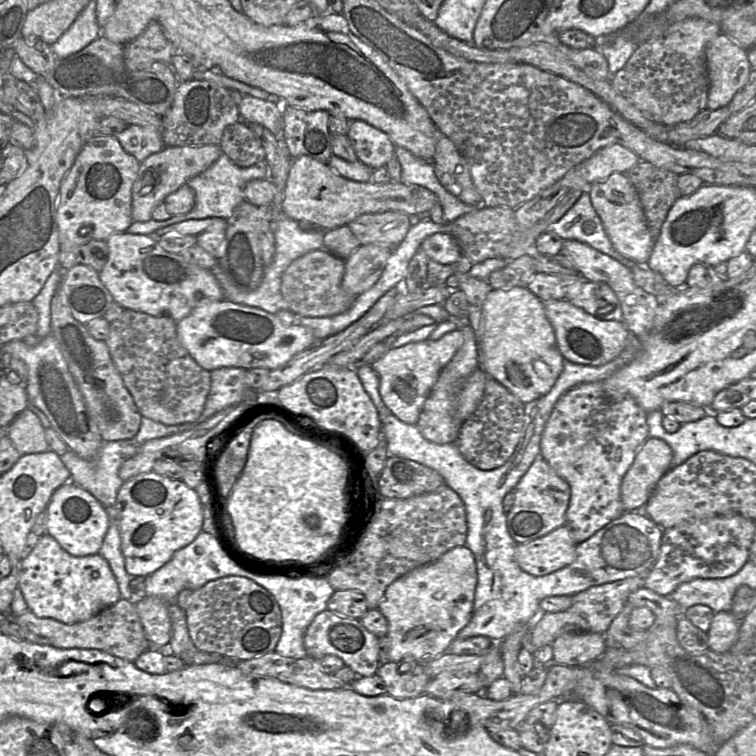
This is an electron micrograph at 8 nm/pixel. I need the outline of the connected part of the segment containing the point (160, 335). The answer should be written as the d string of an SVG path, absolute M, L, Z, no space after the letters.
M124 309L122 315L109 324L105 340L111 359L141 416L165 425L194 422L204 409L211 387L211 372L202 368L182 346L177 337L176 323L168 317Z

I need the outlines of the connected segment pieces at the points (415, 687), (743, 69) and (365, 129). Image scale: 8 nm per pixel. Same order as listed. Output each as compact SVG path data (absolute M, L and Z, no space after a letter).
M388 662L379 665L376 675L385 683L388 695L398 699L413 698L425 694L425 687L431 680L424 665L418 664L411 670L411 665Z
M724 33L709 42L705 51L709 78L707 109L728 106L747 83L752 67L747 51Z
M350 121L347 135L358 160L373 170L386 166L395 154L390 137L365 121Z

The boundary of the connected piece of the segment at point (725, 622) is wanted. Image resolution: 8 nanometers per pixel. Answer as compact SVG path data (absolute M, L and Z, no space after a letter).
M731 611L714 612L708 635L708 648L715 653L728 653L738 639L740 621Z

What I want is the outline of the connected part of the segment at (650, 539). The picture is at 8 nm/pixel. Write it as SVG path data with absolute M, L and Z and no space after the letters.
M631 334L628 341L627 341L627 344L626 344L625 348L622 350L622 352L615 359L613 359L612 361L608 362L605 365L588 366L588 365L572 363L570 361L567 361L564 359L563 371L560 374L560 376L558 377L554 386L550 389L550 391L548 393L546 393L545 395L539 397L538 399L535 399L535 400L525 404L524 426L522 429L522 435L520 437L519 443L518 443L515 451L513 452L511 457L502 466L495 468L495 469L492 469L492 470L482 470L482 469L472 465L459 452L455 443L437 444L437 443L434 443L434 442L431 442L431 441L425 439L423 437L423 435L421 434L421 432L418 429L416 424L407 424L407 423L401 421L391 411L390 411L390 413L388 413L386 415L380 416L382 439L384 440L384 442L387 446L387 450L388 450L389 454L395 455L395 456L400 456L400 457L407 458L410 460L414 460L416 462L419 462L420 464L423 464L427 467L430 467L430 468L436 470L437 472L439 472L442 475L442 477L445 480L445 483L449 487L451 487L461 497L462 501L464 502L465 509L466 509L466 517L467 517L467 539L466 539L465 546L467 546L472 551L472 553L474 554L474 557L475 557L476 570L477 570L477 586L476 586L475 596L474 596L474 606L473 606L472 617L471 617L469 623L458 633L457 638L467 639L467 638L475 637L475 636L485 636L485 637L489 638L493 642L493 644L499 643L507 635L512 633L518 626L521 626L523 624L528 624L528 625L530 625L530 630L531 630L533 625L534 625L535 619L538 618L539 615L543 615L544 613L546 613L540 609L540 602L542 599L544 599L546 597L561 596L561 595L572 596L574 594L582 592L582 591L584 591L590 587L593 587L593 586L603 585L606 583L615 582L618 580L622 580L625 578L629 578L629 577L633 577L633 576L637 576L637 575L641 575L641 574L648 575L648 573L654 567L654 565L658 559L659 552L660 552L660 547L661 547L661 542L662 542L662 537L663 537L663 529L660 526L658 526L655 522L653 522L648 516L646 516L644 513L644 509L642 508L640 511L625 512L620 517L611 521L609 524L607 524L602 529L597 531L594 535L592 535L590 538L588 538L584 542L578 543L577 547L576 547L576 559L570 565L563 567L563 568L561 568L557 571L554 571L552 573L549 573L547 575L544 575L544 576L534 576L532 574L525 572L523 569L521 569L521 567L518 565L518 563L516 561L515 552L516 552L517 543L509 534L509 531L507 528L507 513L503 509L503 499L506 496L506 494L509 493L510 491L514 491L515 487L517 486L519 481L522 479L522 477L526 474L526 472L528 471L530 466L540 456L540 444L541 444L542 433L543 433L545 424L546 424L547 420L549 419L551 412L552 412L556 402L558 401L558 399L564 393L566 393L568 390L570 390L570 389L572 389L572 388L574 388L582 383L604 381L605 379L607 379L608 377L613 375L621 367L628 364L630 361L632 361L635 358L635 356L639 353L640 350L641 350L641 342L640 342L639 338L637 336L632 336L632 334Z

